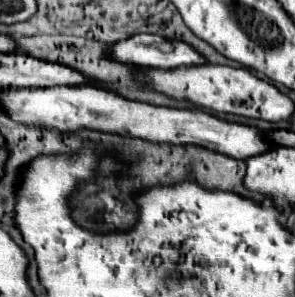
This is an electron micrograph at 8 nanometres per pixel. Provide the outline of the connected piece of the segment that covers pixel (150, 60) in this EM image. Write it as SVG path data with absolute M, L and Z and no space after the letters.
M134 35L110 45L108 53L120 63L134 63L154 69L176 69L208 65L208 59L184 41L172 41L162 35Z

